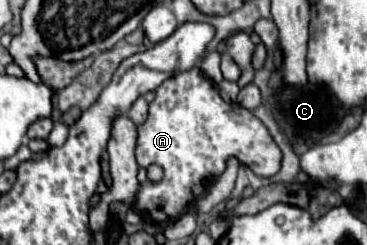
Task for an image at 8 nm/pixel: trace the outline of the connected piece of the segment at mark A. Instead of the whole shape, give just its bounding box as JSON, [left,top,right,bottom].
[135,67,283,227]

